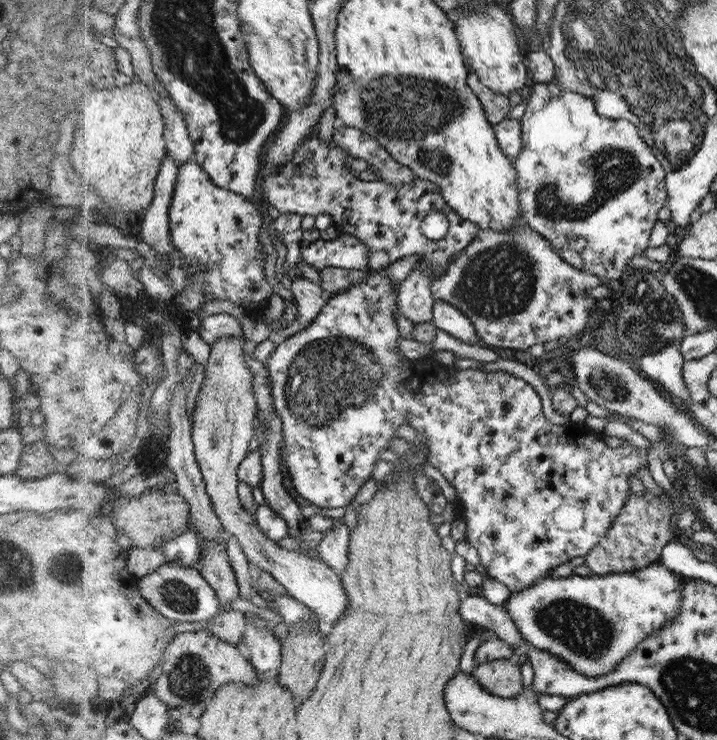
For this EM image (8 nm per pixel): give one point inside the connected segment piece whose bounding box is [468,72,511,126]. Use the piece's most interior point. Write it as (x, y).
(496, 106)

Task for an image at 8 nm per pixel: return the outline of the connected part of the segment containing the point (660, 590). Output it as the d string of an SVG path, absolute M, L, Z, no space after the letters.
M656 561L652 566L644 567L640 572L619 572L607 575L590 574L587 576L571 575L568 577L548 577L532 583L530 587L511 593L507 612L536 649L555 654L560 661L568 662L572 669L588 677L600 677L614 671L652 632L666 626L681 611L683 588L687 582L680 573L672 572L667 565Z

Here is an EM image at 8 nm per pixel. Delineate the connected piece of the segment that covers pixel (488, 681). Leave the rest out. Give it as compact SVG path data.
M510 658L476 665L472 676L493 696L513 698L522 692L520 668Z

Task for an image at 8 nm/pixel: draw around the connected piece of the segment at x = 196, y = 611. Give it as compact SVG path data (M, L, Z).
M168 563L156 572L138 581L137 587L159 612L180 622L204 622L222 612L222 604L217 590L198 569L180 563Z

